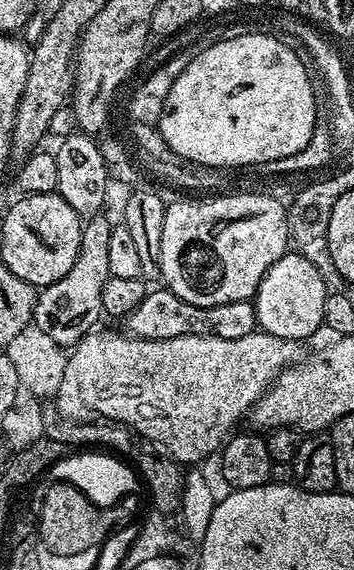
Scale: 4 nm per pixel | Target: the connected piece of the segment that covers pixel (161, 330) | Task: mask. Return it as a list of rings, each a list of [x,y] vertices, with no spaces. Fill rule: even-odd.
[[[167,289],[149,290],[142,305],[138,305],[138,309],[134,309],[126,316],[126,323],[128,323],[127,334],[134,335],[138,339],[173,339],[187,335],[213,335],[222,337],[226,341],[238,341],[238,337],[246,337],[258,327],[255,302],[243,299],[222,305],[199,307],[190,305],[190,301],[182,301],[182,297],[178,297],[173,291]]]

